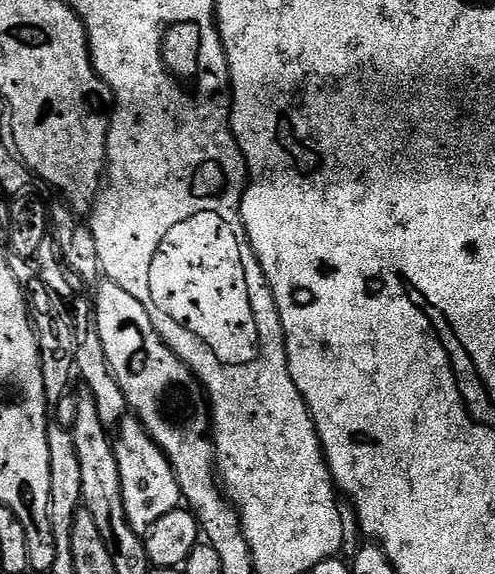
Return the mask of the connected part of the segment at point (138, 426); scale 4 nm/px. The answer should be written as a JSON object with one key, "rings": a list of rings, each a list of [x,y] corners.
{"rings":[[[135,415],[124,417],[118,426],[118,432],[120,434],[115,434],[114,446],[118,471],[121,473],[121,491],[122,499],[125,501],[126,515],[130,527],[140,538],[145,538],[150,531],[150,527],[154,527],[154,523],[158,523],[158,519],[162,519],[162,515],[170,515],[170,511],[181,508],[182,498],[178,487],[178,479],[174,475],[171,463],[166,459],[166,455],[160,450],[158,443],[144,429],[144,424],[141,423],[139,417]]]}

